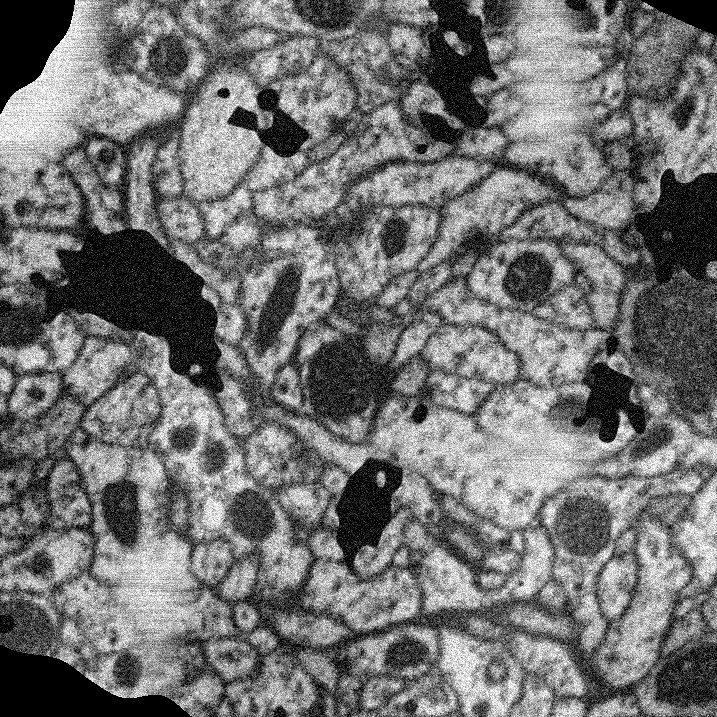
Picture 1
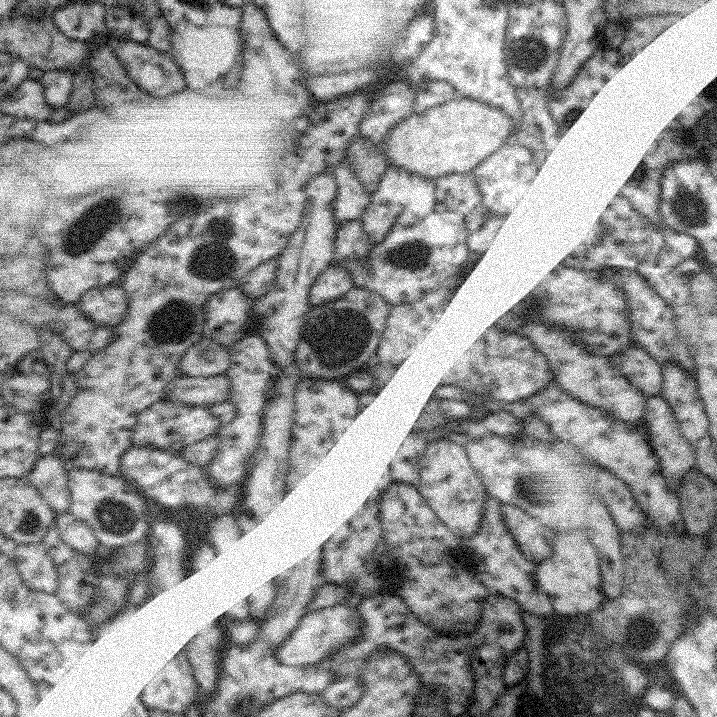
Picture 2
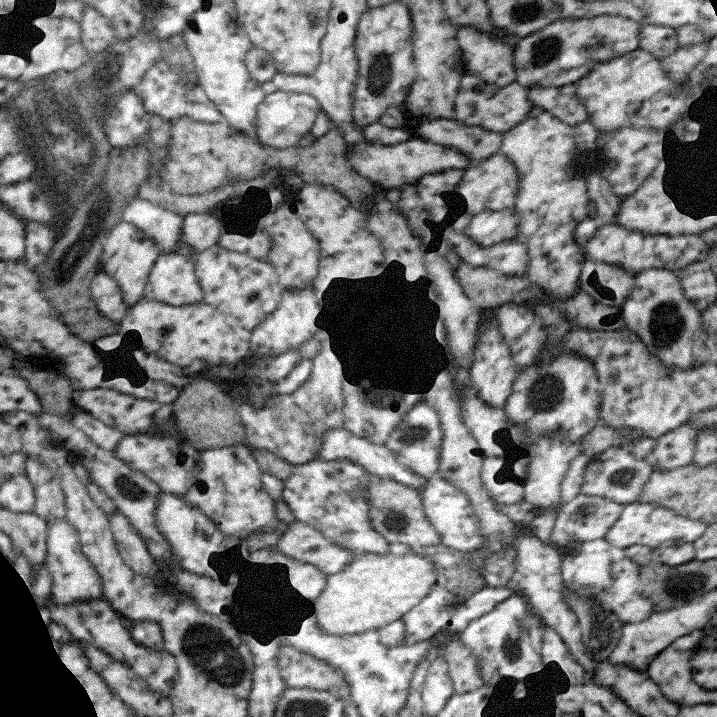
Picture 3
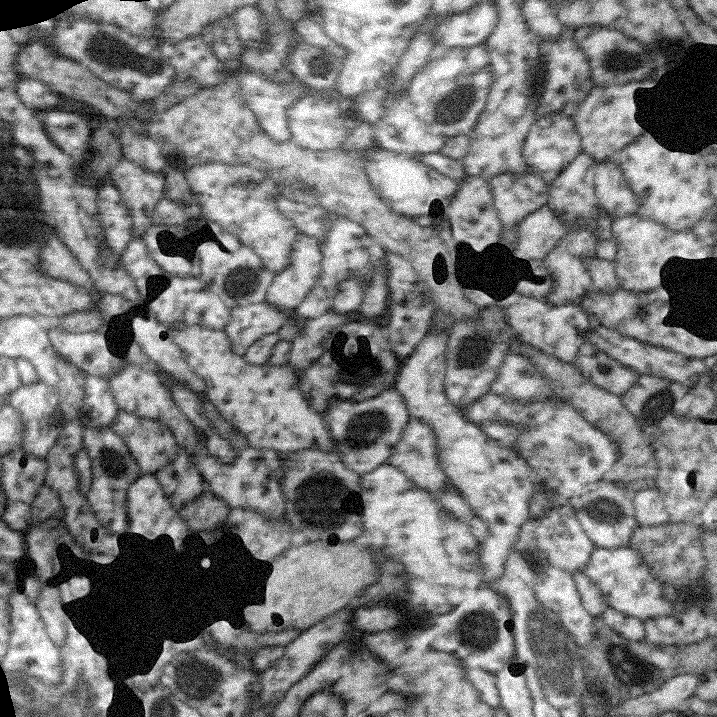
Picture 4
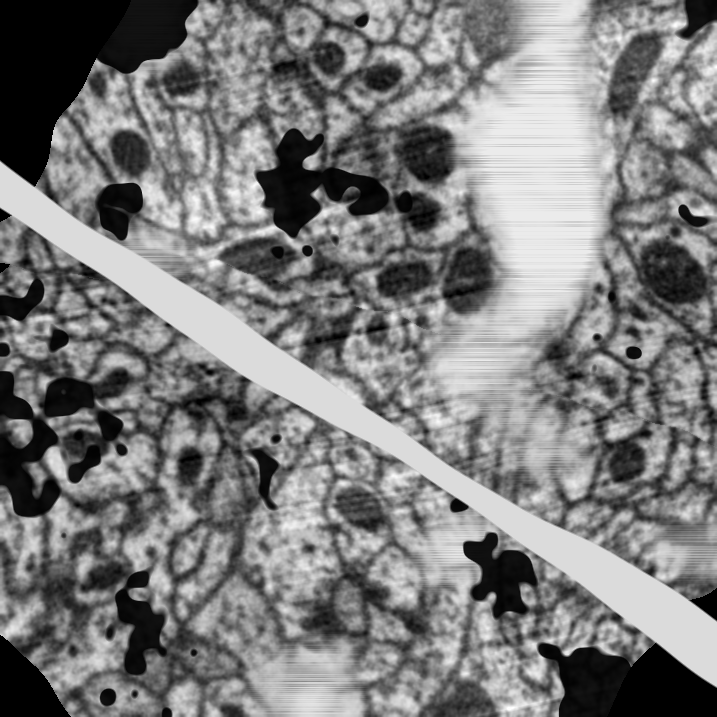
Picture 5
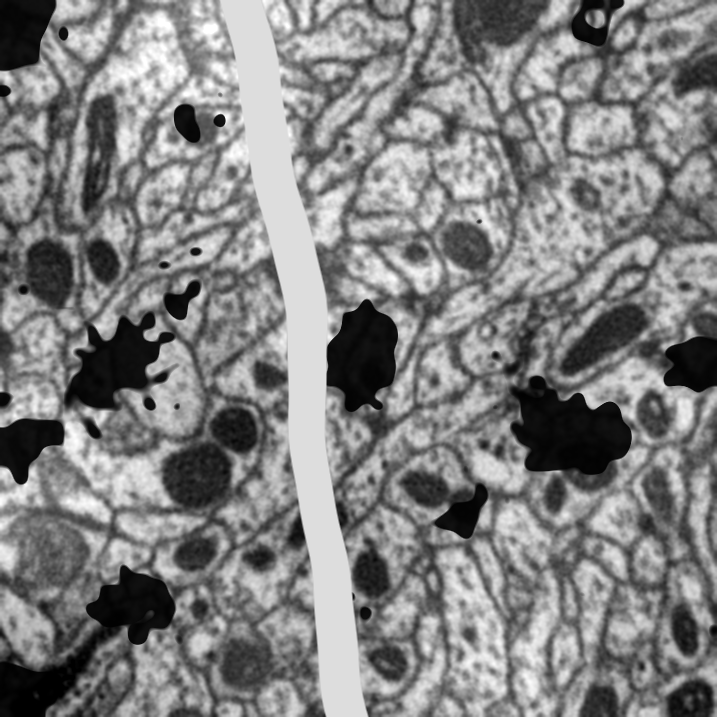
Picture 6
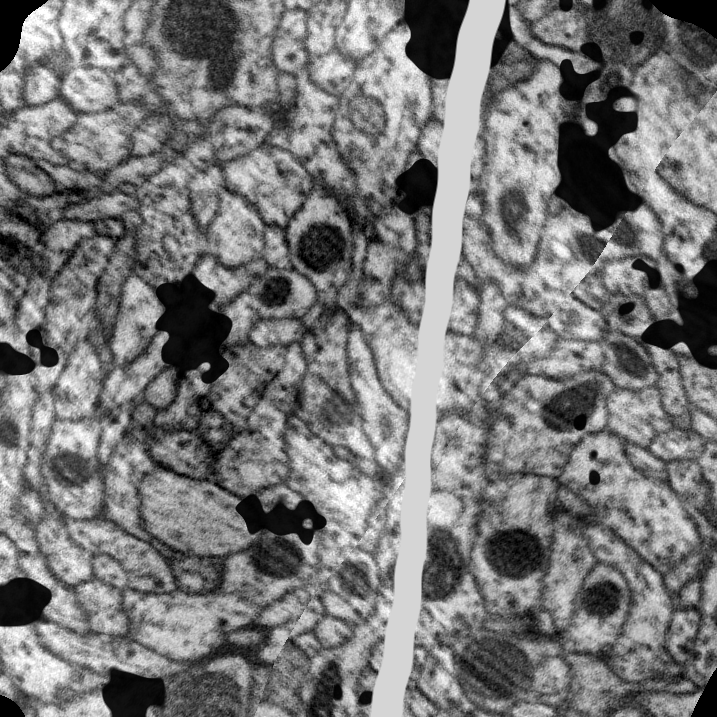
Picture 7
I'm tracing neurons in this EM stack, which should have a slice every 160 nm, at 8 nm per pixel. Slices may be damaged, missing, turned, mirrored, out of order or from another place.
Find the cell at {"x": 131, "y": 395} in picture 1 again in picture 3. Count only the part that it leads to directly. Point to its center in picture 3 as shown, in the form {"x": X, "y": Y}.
{"x": 610, "y": 473}

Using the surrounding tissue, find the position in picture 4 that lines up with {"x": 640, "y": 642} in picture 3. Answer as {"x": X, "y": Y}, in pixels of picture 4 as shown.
{"x": 596, "y": 712}

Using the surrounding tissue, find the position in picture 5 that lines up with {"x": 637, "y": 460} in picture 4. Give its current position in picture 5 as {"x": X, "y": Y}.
{"x": 273, "y": 73}

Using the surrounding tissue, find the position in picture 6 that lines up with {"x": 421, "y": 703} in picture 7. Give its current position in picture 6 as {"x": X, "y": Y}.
{"x": 168, "y": 652}

